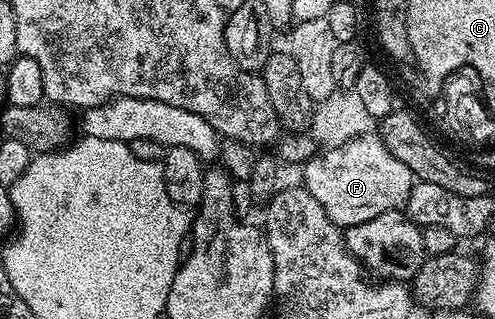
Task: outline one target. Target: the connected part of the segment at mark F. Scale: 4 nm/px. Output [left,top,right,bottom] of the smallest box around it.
[303,132,415,228]

